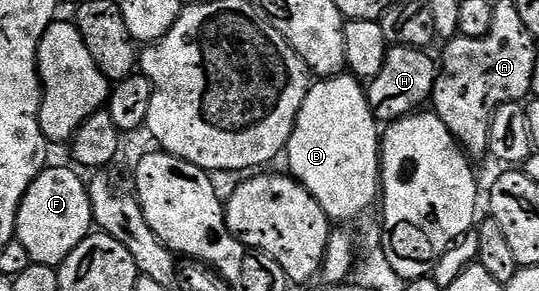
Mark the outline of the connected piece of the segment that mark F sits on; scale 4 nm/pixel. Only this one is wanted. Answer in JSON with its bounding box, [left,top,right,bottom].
[16,164,94,266]

